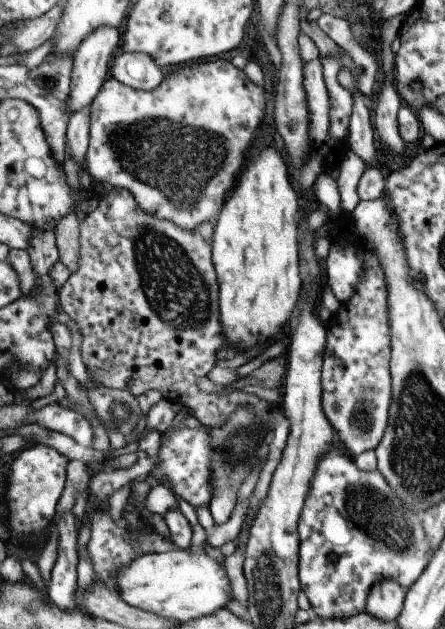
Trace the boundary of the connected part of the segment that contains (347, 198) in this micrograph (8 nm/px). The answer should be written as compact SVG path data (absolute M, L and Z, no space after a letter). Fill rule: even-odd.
M349 149L346 154L337 180L345 214L353 212L362 201L358 193L358 184L368 169L368 164L356 152Z

